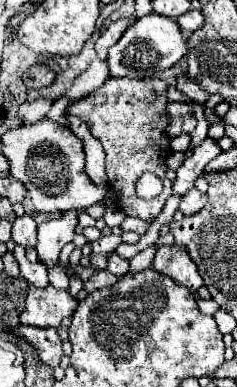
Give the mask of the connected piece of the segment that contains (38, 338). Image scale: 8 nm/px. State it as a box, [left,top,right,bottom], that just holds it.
[16,326,62,368]

